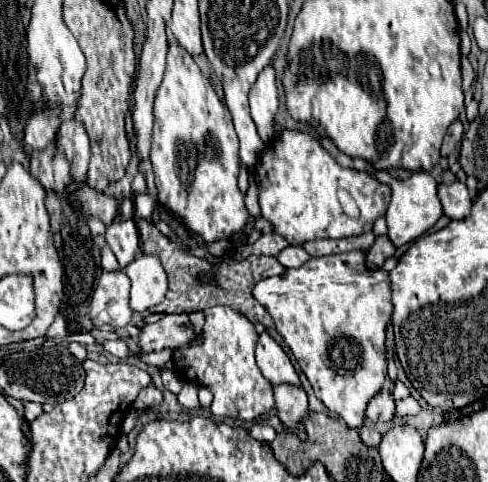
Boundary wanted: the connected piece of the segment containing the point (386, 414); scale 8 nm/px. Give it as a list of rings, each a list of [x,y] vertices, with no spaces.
[[[379,392],[367,404],[365,416],[371,422],[389,422],[389,420],[393,420],[393,410],[395,410],[393,396],[389,392]]]

